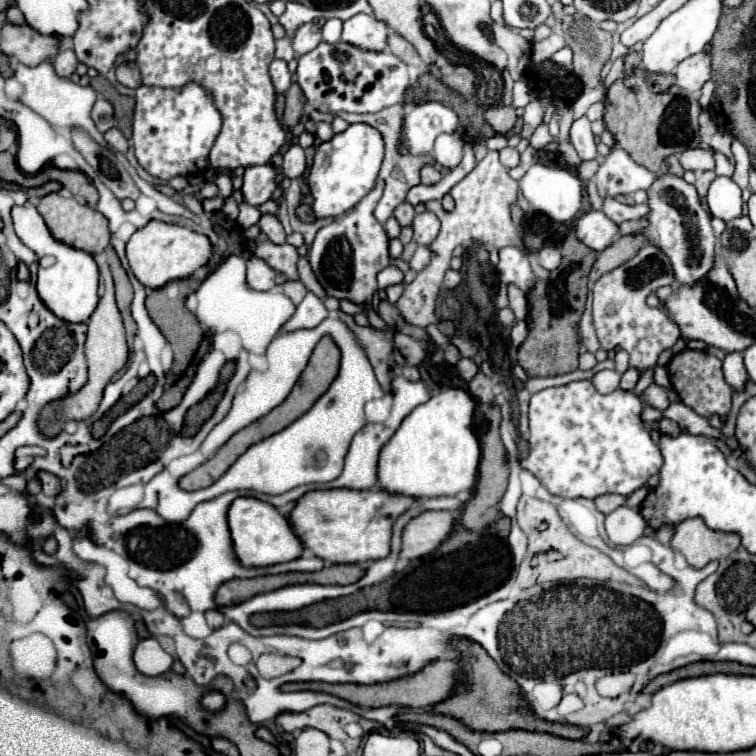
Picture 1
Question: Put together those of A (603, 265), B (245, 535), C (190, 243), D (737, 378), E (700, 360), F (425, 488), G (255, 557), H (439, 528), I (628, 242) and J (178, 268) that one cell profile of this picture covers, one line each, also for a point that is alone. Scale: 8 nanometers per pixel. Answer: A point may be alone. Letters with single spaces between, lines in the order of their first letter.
A I
B G
C J
D
E
F
H

